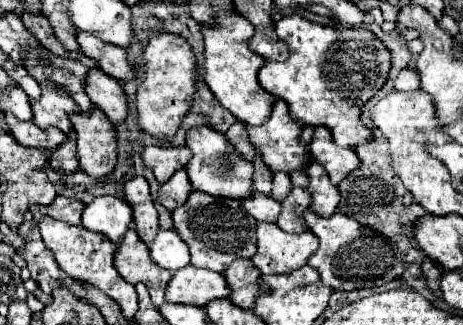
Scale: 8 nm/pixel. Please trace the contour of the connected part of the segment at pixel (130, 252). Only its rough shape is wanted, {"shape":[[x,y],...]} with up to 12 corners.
{"shape":[[128,230],[114,268],[164,302],[172,272],[156,266],[136,230]]}

